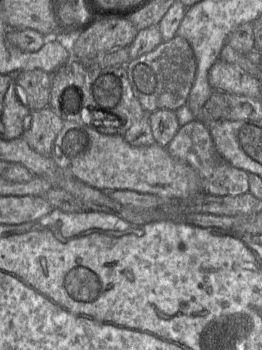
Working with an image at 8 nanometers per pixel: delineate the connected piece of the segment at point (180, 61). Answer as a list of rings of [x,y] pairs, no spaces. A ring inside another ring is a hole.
[[[176,35],[168,41],[163,41],[154,50],[129,61],[126,64],[126,70],[133,92],[147,113],[159,109],[175,111],[187,102],[196,76],[196,60],[188,41]]]

